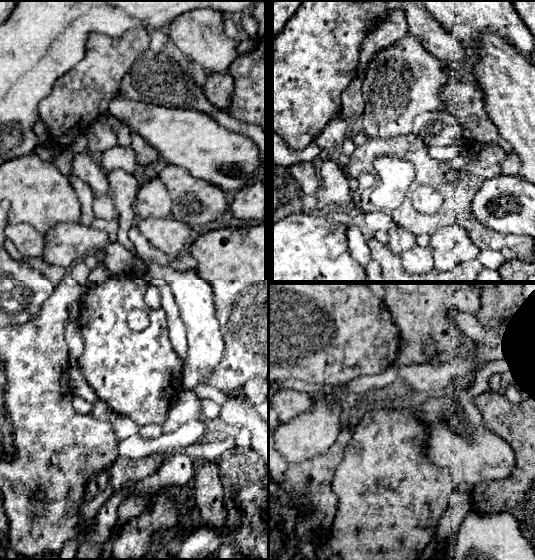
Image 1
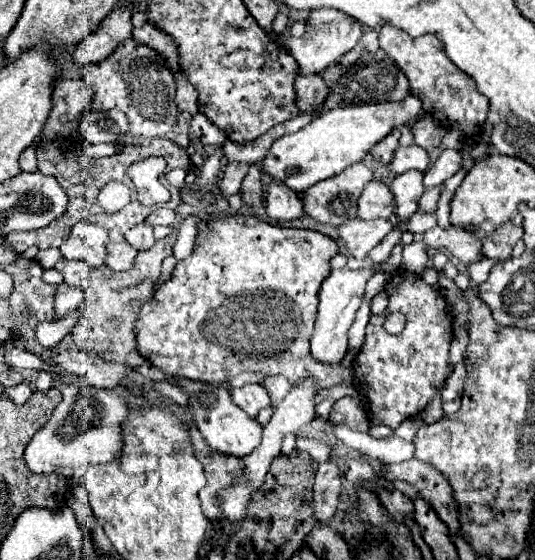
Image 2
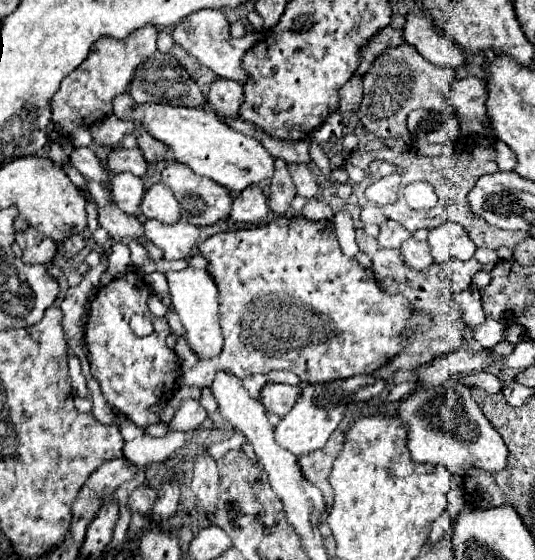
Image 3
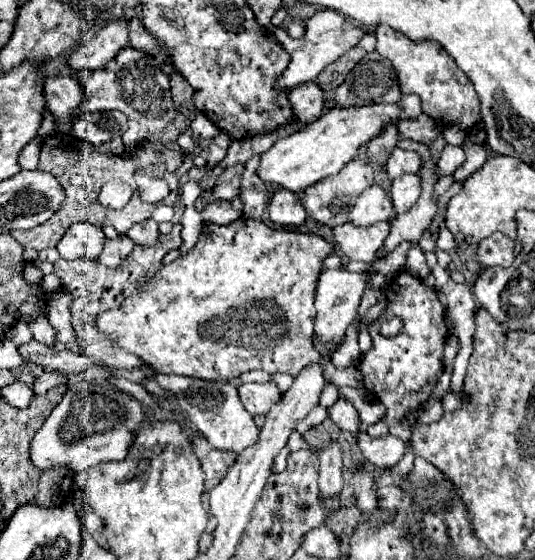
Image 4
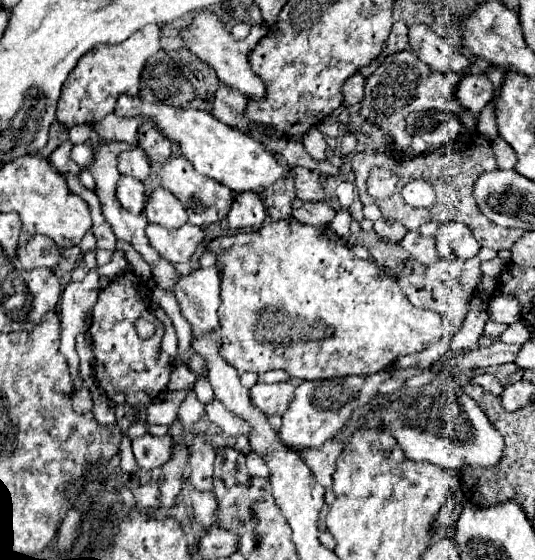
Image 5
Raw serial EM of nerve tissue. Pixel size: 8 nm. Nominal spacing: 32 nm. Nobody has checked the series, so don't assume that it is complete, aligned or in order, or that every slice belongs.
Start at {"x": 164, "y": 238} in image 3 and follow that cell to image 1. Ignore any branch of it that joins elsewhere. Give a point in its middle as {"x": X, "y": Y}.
{"x": 167, "y": 234}

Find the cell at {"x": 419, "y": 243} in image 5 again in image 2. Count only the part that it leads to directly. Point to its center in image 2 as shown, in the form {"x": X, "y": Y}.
{"x": 121, "y": 255}

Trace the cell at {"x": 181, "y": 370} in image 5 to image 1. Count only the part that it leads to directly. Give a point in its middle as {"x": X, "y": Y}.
{"x": 290, "y": 306}

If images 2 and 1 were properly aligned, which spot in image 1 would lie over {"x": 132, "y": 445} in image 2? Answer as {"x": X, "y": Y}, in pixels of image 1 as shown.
{"x": 404, "y": 449}

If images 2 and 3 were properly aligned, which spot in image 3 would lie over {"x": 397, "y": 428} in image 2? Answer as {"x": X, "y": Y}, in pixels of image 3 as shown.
{"x": 137, "y": 428}

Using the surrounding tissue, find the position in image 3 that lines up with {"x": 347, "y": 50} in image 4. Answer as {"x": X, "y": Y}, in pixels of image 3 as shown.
{"x": 187, "y": 50}

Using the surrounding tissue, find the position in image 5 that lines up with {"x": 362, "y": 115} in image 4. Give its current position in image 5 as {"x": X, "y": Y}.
{"x": 172, "y": 115}

